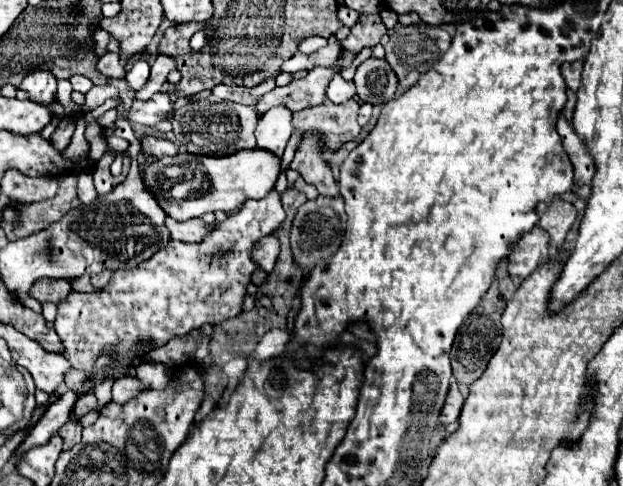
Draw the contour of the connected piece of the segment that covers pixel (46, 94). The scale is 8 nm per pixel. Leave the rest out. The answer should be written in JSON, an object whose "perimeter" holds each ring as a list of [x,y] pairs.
{"perimeter":[[[37,69],[37,71],[31,71],[25,75],[19,89],[27,91],[31,101],[37,101],[41,105],[49,105],[55,101],[53,97],[57,91],[57,77],[51,71]]]}

